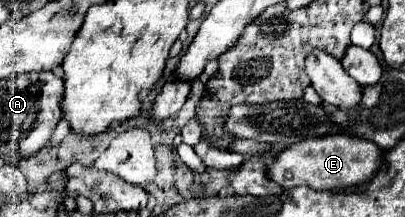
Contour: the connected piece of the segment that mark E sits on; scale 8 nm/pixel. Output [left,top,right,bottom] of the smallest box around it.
[267,133,383,191]

